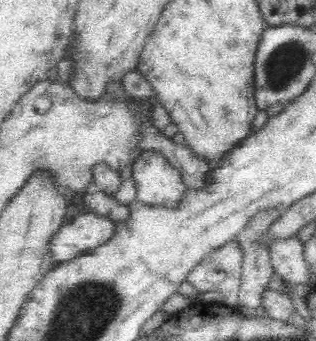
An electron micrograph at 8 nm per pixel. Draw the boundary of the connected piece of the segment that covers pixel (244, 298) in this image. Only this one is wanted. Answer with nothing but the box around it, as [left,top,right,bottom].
[229,203,288,309]

